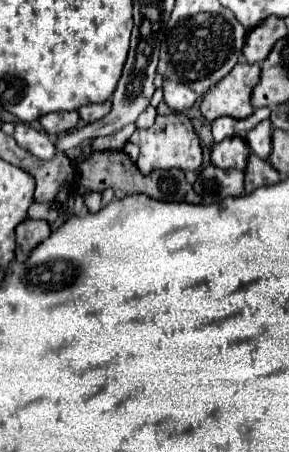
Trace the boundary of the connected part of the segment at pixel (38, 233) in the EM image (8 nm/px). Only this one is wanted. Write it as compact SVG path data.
M24 219L18 227L16 227L16 259L28 259L28 253L40 243L44 241L48 235L52 233L50 223L44 219Z

